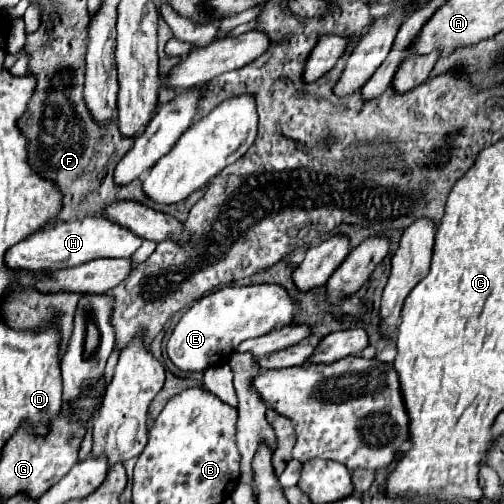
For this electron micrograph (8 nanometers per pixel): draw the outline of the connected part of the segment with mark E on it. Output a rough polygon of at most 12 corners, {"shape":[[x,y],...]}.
{"shape":[[277,284],[221,288],[167,342],[179,370],[309,338]]}

